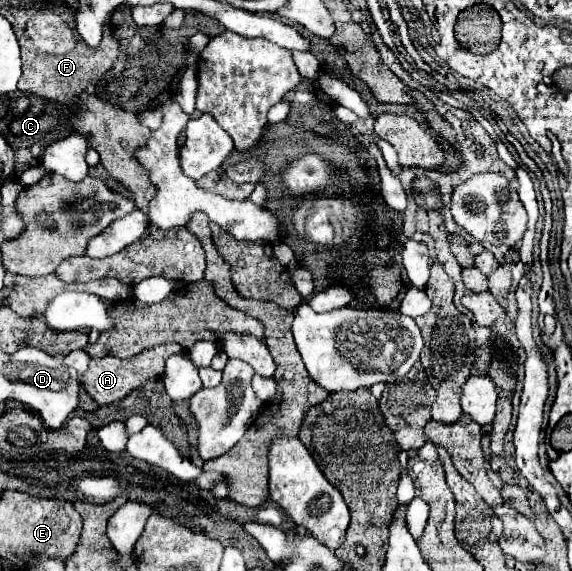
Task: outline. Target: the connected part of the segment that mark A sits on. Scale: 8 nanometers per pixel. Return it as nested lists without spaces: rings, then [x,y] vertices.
[[[169,343],[169,345],[157,345],[151,349],[145,349],[143,353],[131,357],[131,359],[117,359],[117,357],[103,357],[103,359],[91,359],[89,369],[85,371],[85,375],[81,375],[81,385],[85,387],[85,391],[99,403],[99,405],[109,405],[115,403],[119,399],[123,399],[125,395],[129,395],[133,389],[137,389],[139,385],[143,385],[147,379],[151,377],[159,377],[165,371],[165,361],[167,357],[175,355],[175,353],[183,353],[183,347],[177,343]]]

